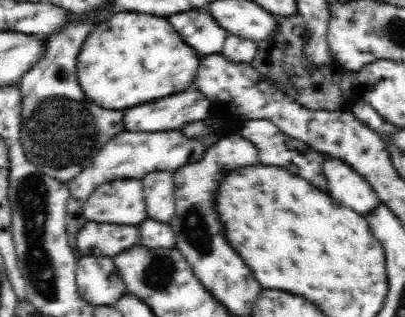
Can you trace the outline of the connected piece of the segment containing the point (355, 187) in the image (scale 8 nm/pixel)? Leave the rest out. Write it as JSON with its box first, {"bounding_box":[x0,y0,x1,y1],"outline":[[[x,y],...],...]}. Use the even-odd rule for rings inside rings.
{"bounding_box":[323,155,383,217],"outline":[[[323,155],[326,192],[335,200],[364,217],[383,203],[361,174],[340,160]]]}

